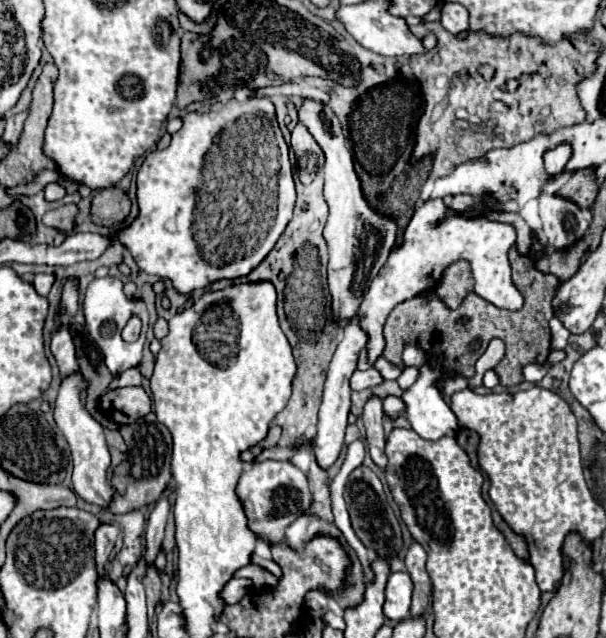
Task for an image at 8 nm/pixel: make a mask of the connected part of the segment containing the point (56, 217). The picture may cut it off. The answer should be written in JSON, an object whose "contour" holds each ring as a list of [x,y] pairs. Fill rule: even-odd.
{"contour":[[[67,204],[67,206],[61,206],[61,208],[55,208],[55,210],[49,210],[41,222],[45,226],[53,226],[57,230],[65,230],[69,232],[73,228],[73,218],[75,218],[75,212],[77,212],[77,206],[75,204]]]}

